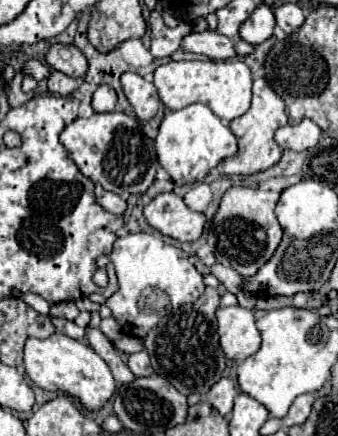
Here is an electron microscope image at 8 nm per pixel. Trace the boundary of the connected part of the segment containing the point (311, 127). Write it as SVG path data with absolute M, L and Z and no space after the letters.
M304 118L296 126L282 126L276 130L276 142L280 148L290 148L290 150L310 150L318 144L322 130L318 124L312 120Z

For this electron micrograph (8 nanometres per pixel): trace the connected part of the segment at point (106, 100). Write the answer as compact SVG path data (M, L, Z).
M98 86L92 96L92 108L96 112L112 112L116 106L116 92L110 86Z

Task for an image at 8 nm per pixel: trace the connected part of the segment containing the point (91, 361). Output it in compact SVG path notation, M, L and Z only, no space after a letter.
M52 334L46 340L28 338L24 346L24 366L36 386L52 392L66 392L78 398L88 410L102 408L116 390L108 364L90 346L64 334Z

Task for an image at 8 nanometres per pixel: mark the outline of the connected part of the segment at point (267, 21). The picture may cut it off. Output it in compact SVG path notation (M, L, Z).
M260 4L252 12L252 16L240 26L240 38L246 40L252 46L258 46L258 44L262 44L264 40L268 40L272 36L274 26L276 26L274 12L270 10L270 6Z

